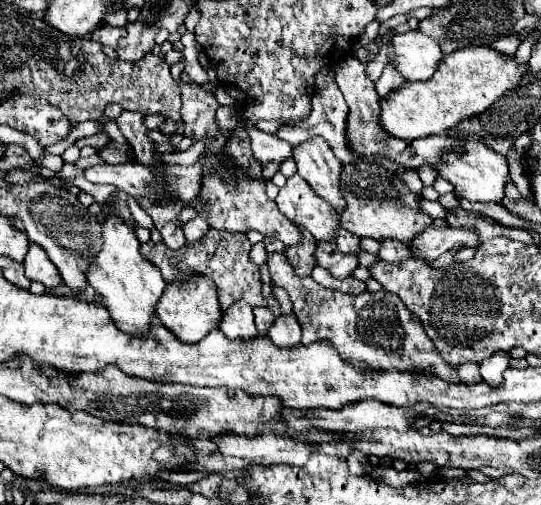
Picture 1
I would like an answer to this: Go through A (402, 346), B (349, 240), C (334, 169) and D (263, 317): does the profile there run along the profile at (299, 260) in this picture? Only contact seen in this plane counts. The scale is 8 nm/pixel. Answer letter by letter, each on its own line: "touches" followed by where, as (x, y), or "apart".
A: touches (293, 268)
B: apart
C: apart
D: apart

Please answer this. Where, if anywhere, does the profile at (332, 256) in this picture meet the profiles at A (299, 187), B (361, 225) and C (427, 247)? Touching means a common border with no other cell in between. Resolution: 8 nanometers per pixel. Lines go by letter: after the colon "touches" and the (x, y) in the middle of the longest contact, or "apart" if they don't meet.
A: touches (325, 239)
B: apart
C: apart

